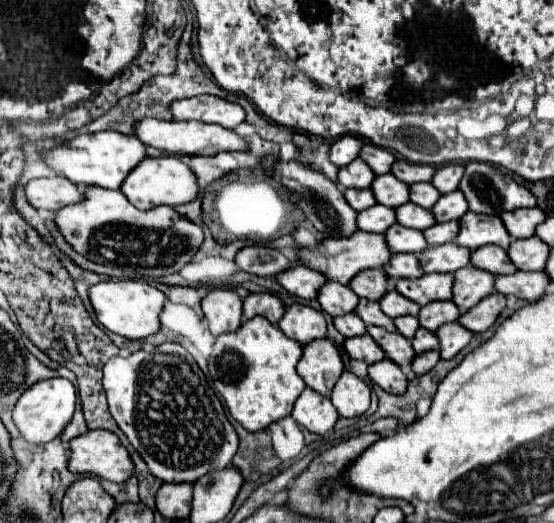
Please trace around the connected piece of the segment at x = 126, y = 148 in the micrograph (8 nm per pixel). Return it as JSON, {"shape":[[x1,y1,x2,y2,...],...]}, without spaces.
{"shape":[[96,132,96,134,76,134,74,138,56,144,50,150,42,150,42,160,58,174,74,182,76,186,98,184,102,188,118,190,130,170,146,158,144,144,136,136,124,136,118,132]]}

